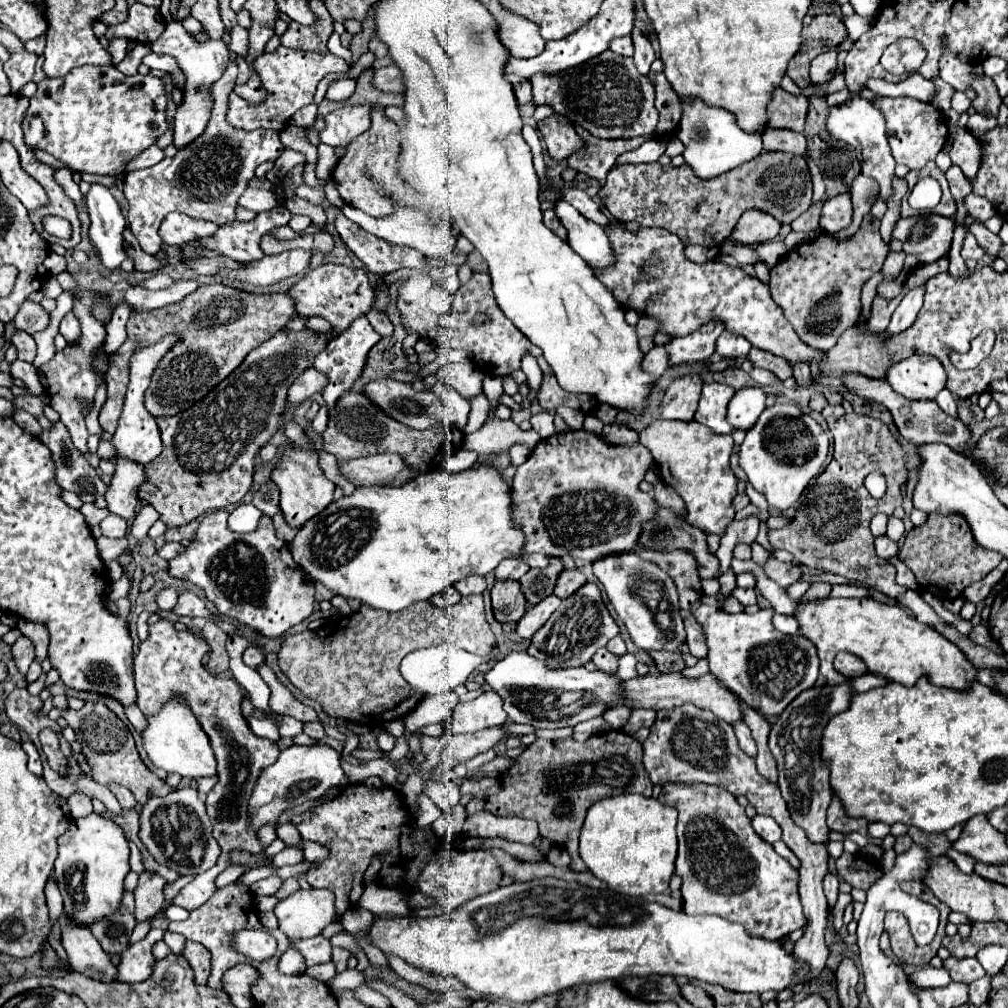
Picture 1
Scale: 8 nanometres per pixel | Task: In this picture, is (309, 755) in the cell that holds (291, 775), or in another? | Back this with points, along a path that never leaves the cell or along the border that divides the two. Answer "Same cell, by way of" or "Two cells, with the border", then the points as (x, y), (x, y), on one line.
Same cell, by way of (301, 767)

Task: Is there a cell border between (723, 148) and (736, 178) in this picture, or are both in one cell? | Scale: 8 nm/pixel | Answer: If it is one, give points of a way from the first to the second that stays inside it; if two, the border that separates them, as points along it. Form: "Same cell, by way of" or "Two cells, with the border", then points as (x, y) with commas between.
Two cells, with the border (684, 164), (691, 167), (695, 177), (709, 180), (727, 171), (731, 171), (735, 167), (740, 167), (743, 163), (752, 161), (764, 150)

